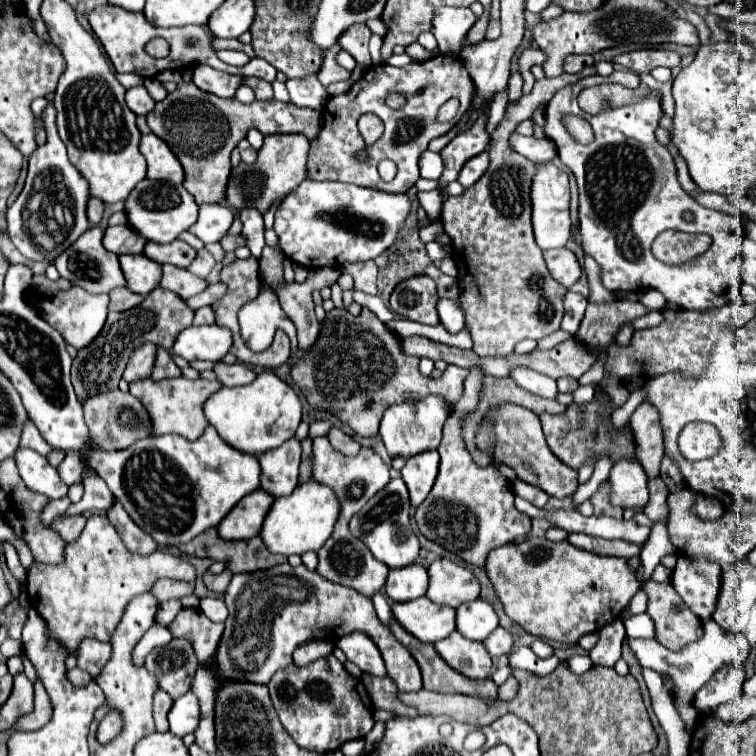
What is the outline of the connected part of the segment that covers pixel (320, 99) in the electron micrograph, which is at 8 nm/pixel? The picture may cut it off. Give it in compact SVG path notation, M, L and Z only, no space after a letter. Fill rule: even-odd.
M307 75L303 79L287 79L287 89L291 95L291 103L311 109L325 109L325 103L329 99L325 87L319 83L315 75Z

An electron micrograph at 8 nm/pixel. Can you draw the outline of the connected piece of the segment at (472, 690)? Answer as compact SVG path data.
M391 619L389 629L409 649L409 653L417 659L421 673L423 673L423 687L427 691L497 697L497 685L491 679L471 681L469 677L455 673L455 669L451 669L439 657L439 653L435 653L433 645L423 645L421 641L415 641L415 637L411 637L411 633L407 633L405 629L399 629L399 623L395 619Z

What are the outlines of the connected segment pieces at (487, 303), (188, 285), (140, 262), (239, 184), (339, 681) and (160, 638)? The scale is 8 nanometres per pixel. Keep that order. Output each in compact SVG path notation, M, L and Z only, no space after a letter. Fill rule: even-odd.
M585 67L579 75L563 73L561 77L555 77L555 79L545 77L535 83L529 95L523 95L519 101L509 103L503 121L491 133L491 141L487 149L491 163L489 163L487 173L473 187L465 189L461 197L449 197L443 205L441 223L445 227L445 233L451 237L453 259L459 269L457 281L459 281L459 299L461 299L465 319L467 319L465 327L471 331L473 351L481 357L509 357L515 353L513 347L519 341L523 339L537 341L541 337L551 335L553 331L561 327L561 319L565 313L563 297L567 289L551 277L545 265L545 259L543 259L543 251L535 243L533 229L531 229L531 177L535 175L535 163L519 155L517 151L513 151L509 145L509 137L521 121L531 119L533 111L551 99L551 93L555 95L555 91L559 91L561 87L571 85L579 81L581 77L589 77L593 73L595 73L593 67Z
M163 265L163 279L161 279L161 287L169 289L173 293L177 293L183 299L189 299L197 293L201 293L203 289L207 289L207 281L193 275L187 269L175 267L175 265Z
M119 255L119 263L127 279L127 287L133 293L149 295L155 287L159 287L159 277L161 277L159 263L151 261L145 255Z
M287 133L287 135L267 135L263 149L259 149L259 159L255 165L241 163L231 171L229 185L227 185L227 203L241 211L245 207L255 207L257 211L265 213L275 199L287 197L291 191L299 187L299 183L307 175L307 153L309 153L309 139L303 133Z
M331 653L311 665L277 671L269 681L273 707L287 729L287 733L305 749L315 749L317 753L329 753L339 749L351 739L361 739L373 729L373 703L367 699L363 683L351 677L345 667ZM313 683L313 699L311 699Z
M153 623L153 625L149 627L149 631L143 635L143 639L137 643L137 647L135 647L135 651L133 651L133 657L135 657L133 663L143 665L147 653L149 653L153 647L167 645L171 639L173 639L173 635L171 635L171 631L169 631L167 627L161 627L159 623Z

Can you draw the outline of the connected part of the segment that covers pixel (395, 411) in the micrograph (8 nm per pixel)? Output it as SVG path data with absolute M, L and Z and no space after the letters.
M429 395L415 403L391 405L385 411L385 415L381 419L381 429L379 429L389 455L391 457L397 457L397 455L411 457L411 455L423 453L423 451L437 449L441 443L441 429L443 429L445 419L449 417L449 413L451 413L449 403L439 395Z

